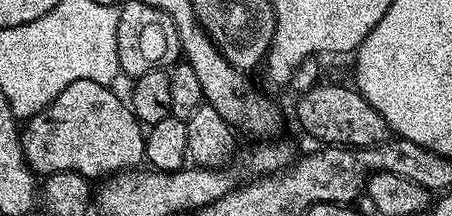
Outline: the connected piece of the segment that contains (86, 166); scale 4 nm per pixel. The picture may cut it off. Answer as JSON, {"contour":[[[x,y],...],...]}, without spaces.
{"contour":[[[78,79],[66,86],[45,109],[38,109],[27,118],[22,144],[24,159],[33,174],[74,171],[96,179],[131,169],[144,161],[145,130],[125,98],[123,101],[114,90],[90,79]]]}

